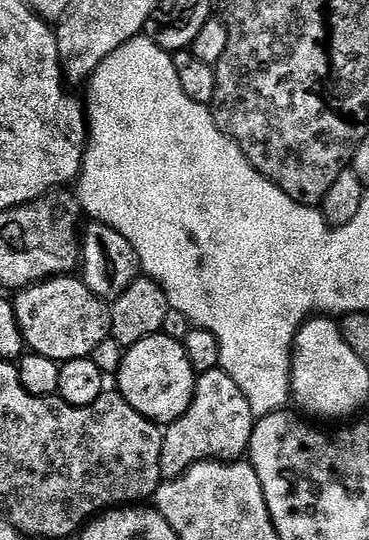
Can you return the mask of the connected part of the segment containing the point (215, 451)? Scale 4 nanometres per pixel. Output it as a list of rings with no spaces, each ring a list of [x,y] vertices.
[[[221,369],[201,372],[194,380],[194,399],[189,409],[175,423],[165,428],[160,453],[160,469],[163,480],[176,479],[201,461],[238,461],[250,450],[250,438],[254,432],[256,416],[248,405],[248,397],[240,393],[240,385]]]

